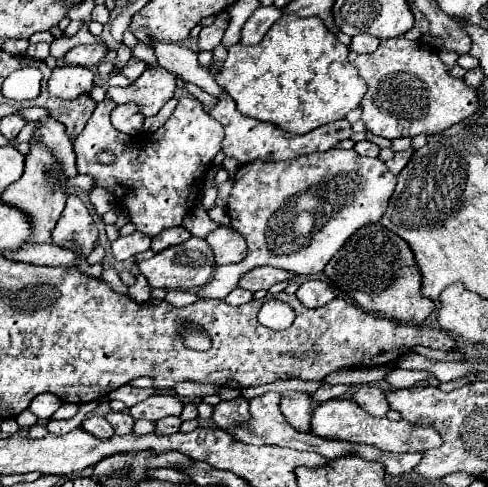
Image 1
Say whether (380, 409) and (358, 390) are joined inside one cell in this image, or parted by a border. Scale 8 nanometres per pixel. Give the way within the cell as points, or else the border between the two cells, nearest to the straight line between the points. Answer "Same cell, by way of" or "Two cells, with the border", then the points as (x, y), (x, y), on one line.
Same cell, by way of (369, 400)

